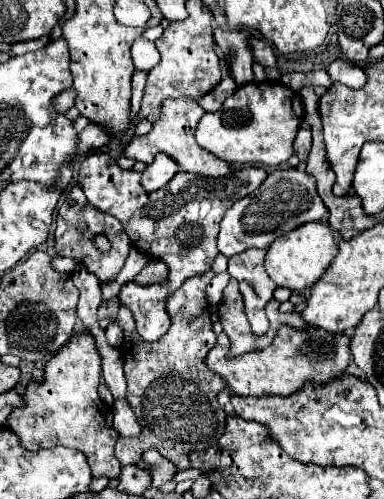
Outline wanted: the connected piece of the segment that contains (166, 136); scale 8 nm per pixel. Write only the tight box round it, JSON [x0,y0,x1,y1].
[122,97,230,177]

